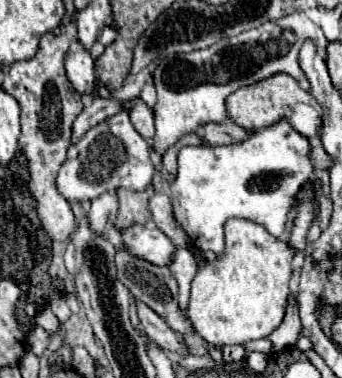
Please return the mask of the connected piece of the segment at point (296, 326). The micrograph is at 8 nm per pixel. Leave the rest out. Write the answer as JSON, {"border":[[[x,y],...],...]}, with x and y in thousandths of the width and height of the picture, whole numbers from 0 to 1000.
{"border":[[[842,802],[830,849],[819,854],[819,865],[807,876],[795,876],[784,886],[784,897],[795,902],[795,934],[854,918],[865,907],[865,897],[877,892],[877,876],[883,876],[883,854],[871,839],[871,812],[865,812],[865,802]]]}

